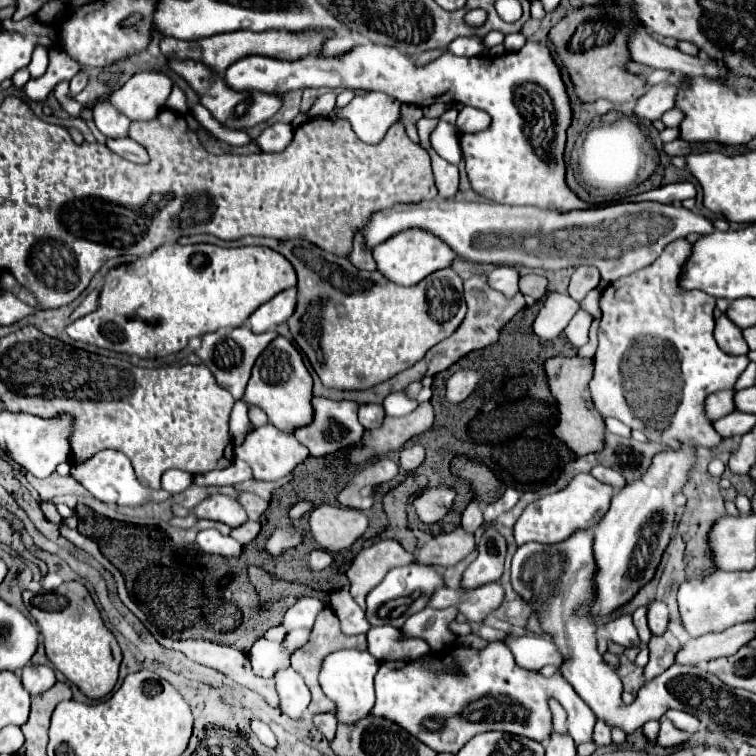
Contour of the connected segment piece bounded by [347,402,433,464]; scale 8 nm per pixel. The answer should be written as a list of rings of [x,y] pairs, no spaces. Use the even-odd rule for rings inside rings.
[[[421,402],[417,410],[403,418],[385,416],[385,422],[377,430],[363,434],[359,446],[351,446],[347,452],[347,462],[363,464],[373,456],[381,456],[390,451],[400,450],[407,440],[423,434],[433,426],[433,406],[431,402]]]

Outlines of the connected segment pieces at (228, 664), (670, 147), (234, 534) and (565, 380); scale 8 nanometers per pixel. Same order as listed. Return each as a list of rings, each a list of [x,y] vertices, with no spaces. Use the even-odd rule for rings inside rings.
[[[205,644],[205,646],[197,646],[193,648],[193,662],[199,662],[203,666],[209,666],[209,668],[215,668],[219,670],[221,674],[229,676],[233,682],[245,686],[245,688],[251,688],[251,690],[265,694],[263,698],[267,702],[271,702],[273,707],[276,708],[280,704],[280,699],[277,699],[278,695],[275,688],[275,681],[273,678],[270,681],[261,680],[257,676],[250,665],[250,661],[247,660],[247,656],[231,646],[221,646],[221,644]],[[267,691],[273,691],[273,696],[267,696]]]
[[[677,138],[677,140],[669,142],[669,144],[665,144],[665,152],[667,152],[669,156],[687,156],[687,154],[693,152],[693,144]]]
[[[249,520],[249,522],[245,522],[243,526],[233,528],[233,530],[231,530],[231,538],[235,538],[237,542],[241,542],[243,546],[247,546],[247,544],[251,544],[251,540],[257,538],[259,530],[261,530],[261,524]]]
[[[549,358],[545,362],[545,370],[549,376],[549,388],[551,394],[559,402],[559,420],[553,430],[553,434],[563,440],[577,456],[591,454],[603,450],[603,440],[605,440],[605,422],[603,416],[595,410],[589,394],[589,382],[593,378],[593,360],[591,358]]]

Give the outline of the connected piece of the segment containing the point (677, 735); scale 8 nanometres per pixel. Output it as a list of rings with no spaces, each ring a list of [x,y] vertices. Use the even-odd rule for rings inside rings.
[[[663,720],[663,722],[661,722],[661,732],[659,732],[659,736],[657,736],[657,742],[659,742],[661,746],[665,746],[665,748],[677,746],[677,744],[685,742],[687,738],[689,738],[689,734],[677,730],[669,720]]]

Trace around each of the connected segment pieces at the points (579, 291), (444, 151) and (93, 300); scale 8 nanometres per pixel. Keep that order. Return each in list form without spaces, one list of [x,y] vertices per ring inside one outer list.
[[[583,266],[585,270],[577,270],[573,272],[573,280],[569,284],[569,296],[575,298],[577,302],[581,302],[593,288],[597,288],[601,276],[597,270],[593,270],[591,266]]]
[[[439,120],[437,128],[431,134],[431,144],[433,148],[439,152],[441,158],[445,158],[451,164],[459,164],[463,154],[461,154],[461,146],[459,146],[459,136],[457,136],[457,128],[445,120]]]
[[[99,288],[93,290],[93,292],[89,292],[87,298],[75,308],[75,312],[71,314],[71,322],[77,320],[77,318],[81,318],[81,316],[85,316],[85,314],[89,314],[89,312],[93,312],[93,310],[97,310],[97,306],[99,306]]]

